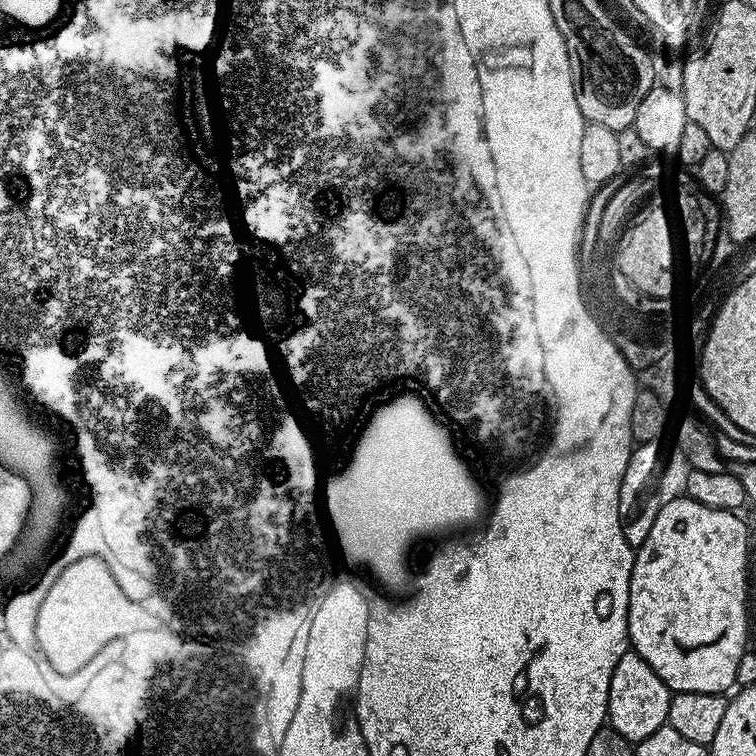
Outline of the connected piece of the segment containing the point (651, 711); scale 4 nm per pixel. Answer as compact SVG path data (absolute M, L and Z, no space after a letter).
M626 651L618 658L618 666L614 666L614 678L610 678L607 723L629 742L645 740L654 730L667 725L672 698L673 693L651 666L636 651Z

